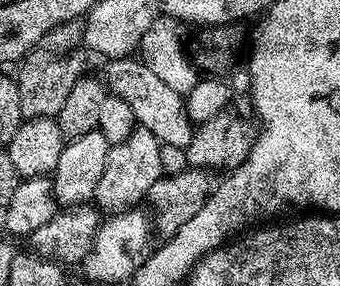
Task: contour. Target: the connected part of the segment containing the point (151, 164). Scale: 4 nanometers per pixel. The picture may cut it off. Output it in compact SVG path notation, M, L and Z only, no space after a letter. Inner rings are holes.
M140 126L134 128L132 137L113 144L108 153L108 161L104 161L104 174L100 181L96 181L93 206L107 216L135 210L145 200L148 189L152 189L152 185L156 185L156 181L164 174L162 151L163 143L148 133L148 129Z

